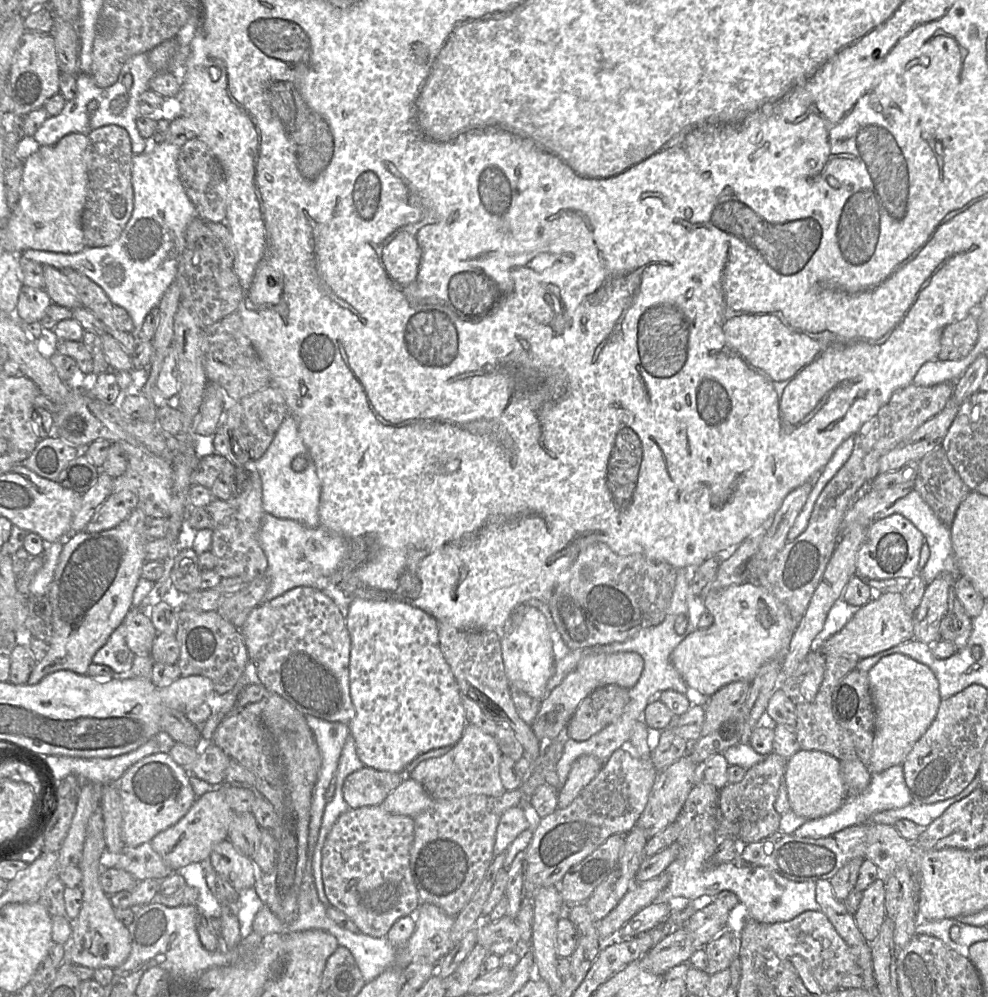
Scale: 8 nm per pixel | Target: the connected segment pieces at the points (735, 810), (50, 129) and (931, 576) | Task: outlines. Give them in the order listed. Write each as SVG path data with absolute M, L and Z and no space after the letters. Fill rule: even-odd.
M771 752L765 759L747 770L740 782L726 784L719 792L719 809L727 821L736 824L738 839L750 844L767 838L778 831L780 815L774 807L779 788L784 782L788 759Z
M80 72L76 76L77 91L73 100L66 101L62 111L49 116L33 136L23 136L16 145L16 155L24 161L40 146L52 145L67 134L78 132L89 134L90 114L87 104L93 96L102 101L103 89L95 84L92 77Z
M916 491L910 492L905 497L897 500L889 508L877 513L874 519L875 521L879 521L894 514L899 514L909 520L924 536L925 543L920 551L918 574L920 574L926 585L929 585L941 576L951 576L951 584L953 585L959 577L962 577L955 565L950 528L945 526L935 516Z

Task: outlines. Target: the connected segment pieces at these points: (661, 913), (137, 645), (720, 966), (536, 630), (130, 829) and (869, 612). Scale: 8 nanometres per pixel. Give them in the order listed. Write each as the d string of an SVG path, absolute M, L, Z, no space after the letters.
M653 903L630 918L613 940L626 940L653 929L672 913L669 903Z
M140 607L131 608L123 619L126 644L134 655L151 656L153 641L158 634L148 611Z
M724 931L719 938L709 941L703 947L708 960L704 972L713 975L728 969L731 962L739 957L740 947L741 938L736 937L730 931Z
M526 603L514 610L500 635L504 671L510 687L538 700L546 696L547 683L554 672L552 630L557 630L554 622L548 622L540 610Z
M156 753L136 762L115 782L122 801L122 838L127 846L136 847L150 842L154 836L177 823L188 812L197 799L189 777L190 773L177 764L169 753Z
M873 594L873 598L860 607L846 625L821 646L819 652L824 657L855 655L859 659L865 659L913 638L913 614L905 608L902 594Z

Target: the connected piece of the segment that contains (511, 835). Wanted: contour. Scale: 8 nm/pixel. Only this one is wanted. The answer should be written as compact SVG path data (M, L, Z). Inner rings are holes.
M521 806L505 810L496 830L493 857L505 852L518 835L531 826L531 816Z

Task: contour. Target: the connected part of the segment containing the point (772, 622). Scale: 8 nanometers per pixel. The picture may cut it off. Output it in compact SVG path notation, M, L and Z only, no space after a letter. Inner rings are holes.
M744 582L724 589L710 590L703 597L703 602L706 610L714 617L713 624L705 630L693 631L670 655L671 663L687 686L703 696L711 696L735 681L751 682L765 662L783 656L797 627L786 606L757 582Z

